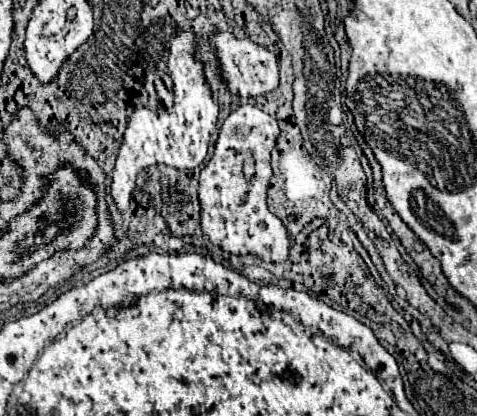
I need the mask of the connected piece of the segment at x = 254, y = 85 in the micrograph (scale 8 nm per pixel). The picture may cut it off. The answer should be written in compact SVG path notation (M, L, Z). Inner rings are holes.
M215 31L209 39L217 61L219 61L219 73L221 81L227 85L229 93L233 97L259 97L267 91L273 91L279 85L279 63L277 57L267 51L265 47L259 47L249 39L238 39L230 32Z

